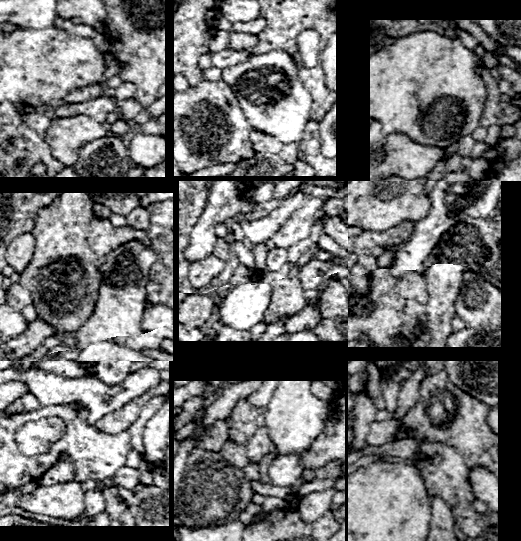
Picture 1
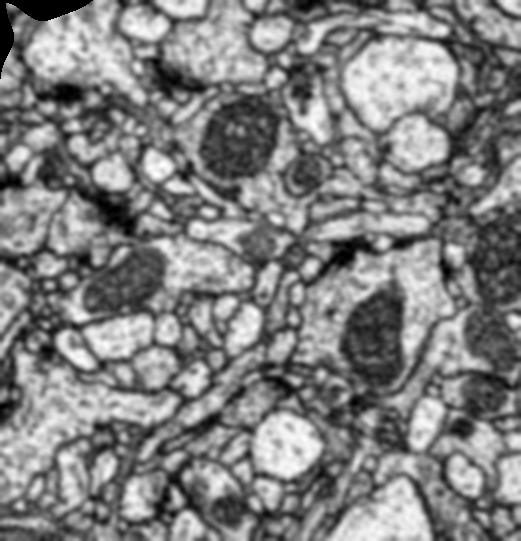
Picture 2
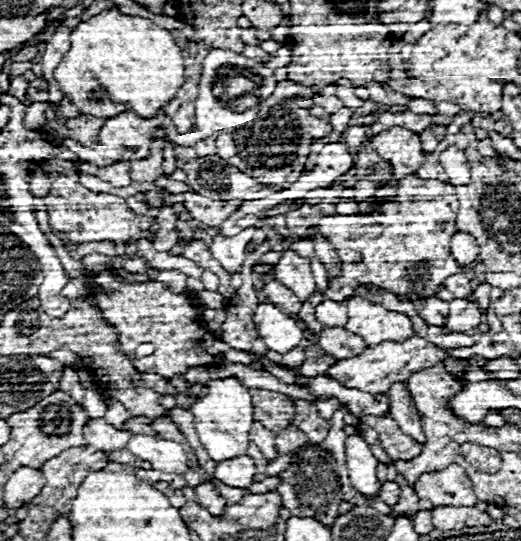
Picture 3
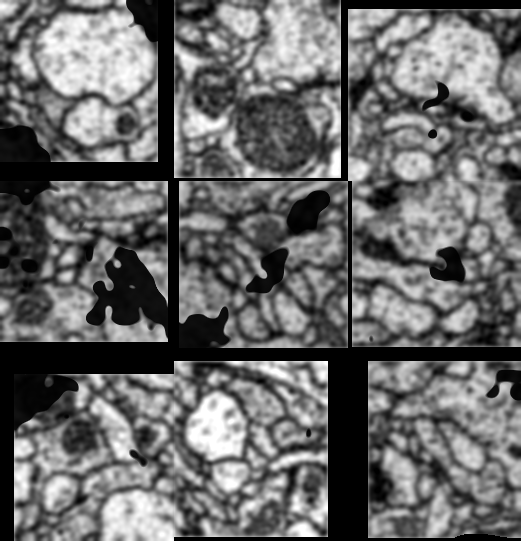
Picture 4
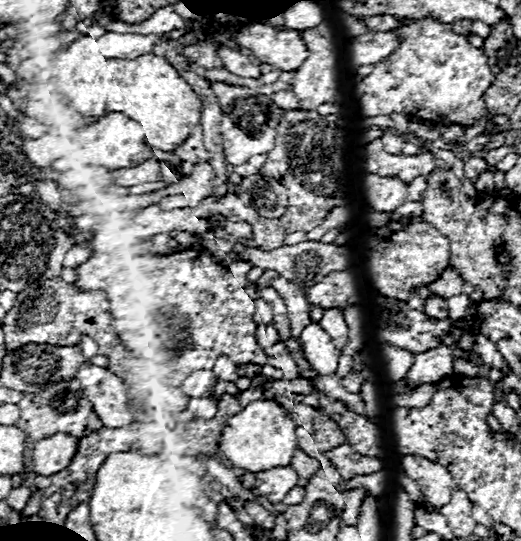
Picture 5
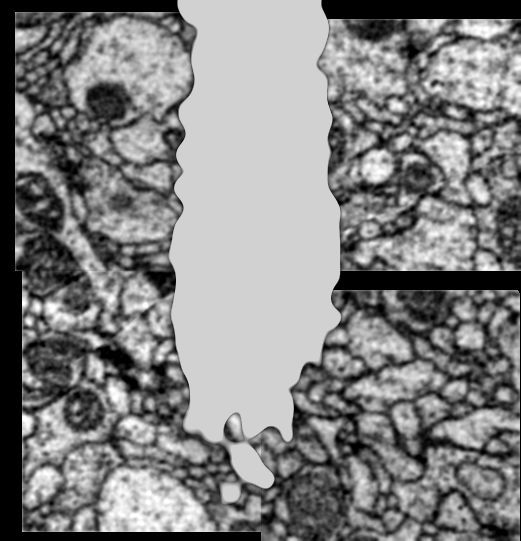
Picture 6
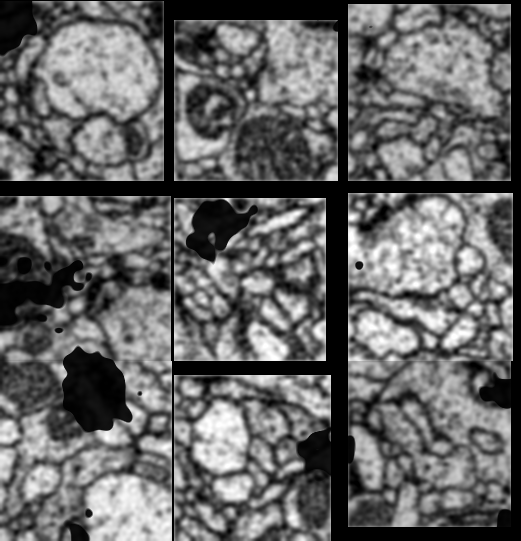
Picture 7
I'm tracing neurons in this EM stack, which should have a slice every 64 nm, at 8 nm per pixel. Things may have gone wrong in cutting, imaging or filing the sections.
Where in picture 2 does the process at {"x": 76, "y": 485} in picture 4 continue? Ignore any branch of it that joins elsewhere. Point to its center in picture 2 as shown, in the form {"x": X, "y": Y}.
{"x": 468, "y": 480}

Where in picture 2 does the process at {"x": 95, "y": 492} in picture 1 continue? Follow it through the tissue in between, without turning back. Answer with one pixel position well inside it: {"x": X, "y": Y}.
{"x": 76, "y": 521}

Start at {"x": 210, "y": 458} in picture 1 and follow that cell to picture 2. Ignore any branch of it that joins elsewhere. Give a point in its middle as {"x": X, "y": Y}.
{"x": 188, "y": 527}

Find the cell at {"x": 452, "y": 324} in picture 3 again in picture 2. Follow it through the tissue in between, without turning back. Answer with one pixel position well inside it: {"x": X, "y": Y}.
{"x": 69, "y": 343}

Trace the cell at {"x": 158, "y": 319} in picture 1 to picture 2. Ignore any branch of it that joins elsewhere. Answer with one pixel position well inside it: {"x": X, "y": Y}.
{"x": 169, "y": 329}

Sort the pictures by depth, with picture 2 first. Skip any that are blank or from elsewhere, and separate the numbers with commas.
2, 5, 4, 7, 3, 6, 1

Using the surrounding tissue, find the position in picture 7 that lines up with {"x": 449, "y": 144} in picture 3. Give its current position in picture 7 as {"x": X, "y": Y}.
{"x": 453, "y": 146}

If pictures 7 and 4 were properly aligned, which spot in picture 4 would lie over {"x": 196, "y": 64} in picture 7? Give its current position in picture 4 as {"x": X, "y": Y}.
{"x": 199, "y": 43}

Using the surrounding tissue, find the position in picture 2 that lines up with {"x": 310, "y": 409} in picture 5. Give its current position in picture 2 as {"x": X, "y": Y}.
{"x": 249, "y": 387}

